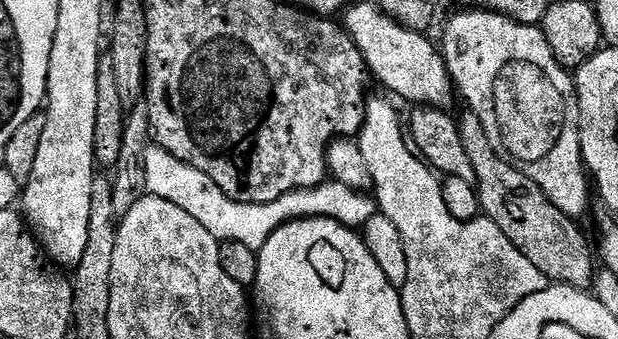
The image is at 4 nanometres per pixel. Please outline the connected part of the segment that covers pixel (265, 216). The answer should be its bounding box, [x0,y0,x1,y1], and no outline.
[144,145,376,252]

